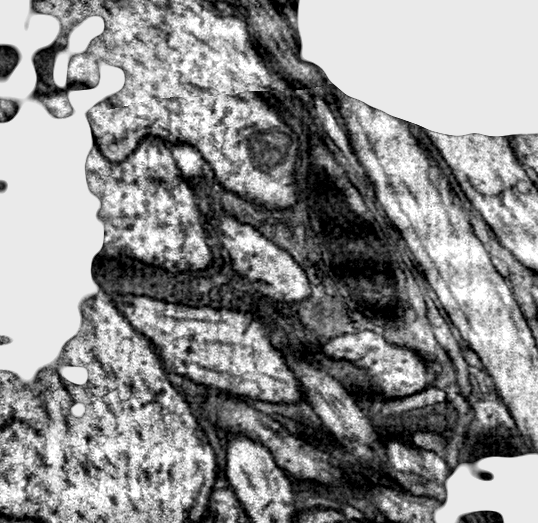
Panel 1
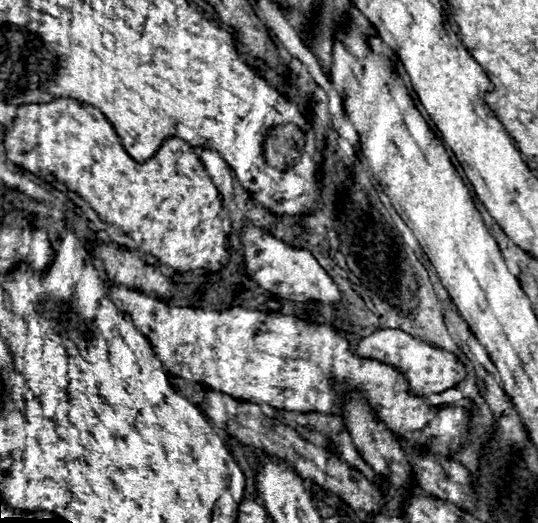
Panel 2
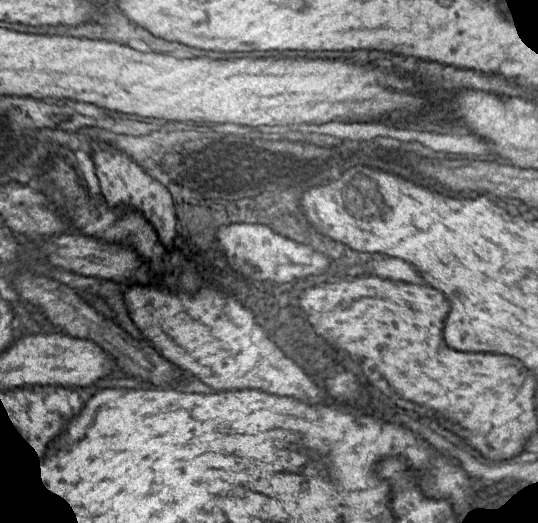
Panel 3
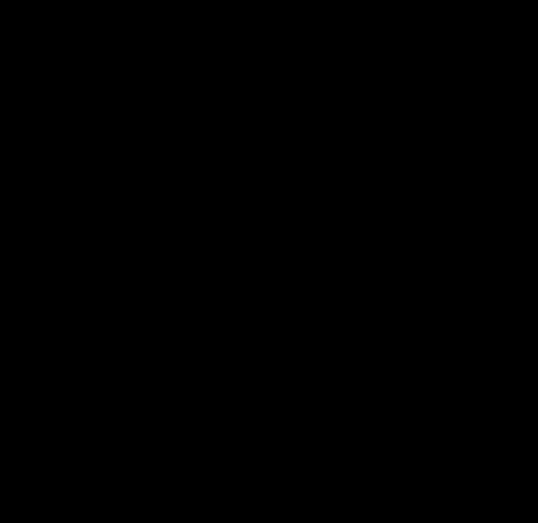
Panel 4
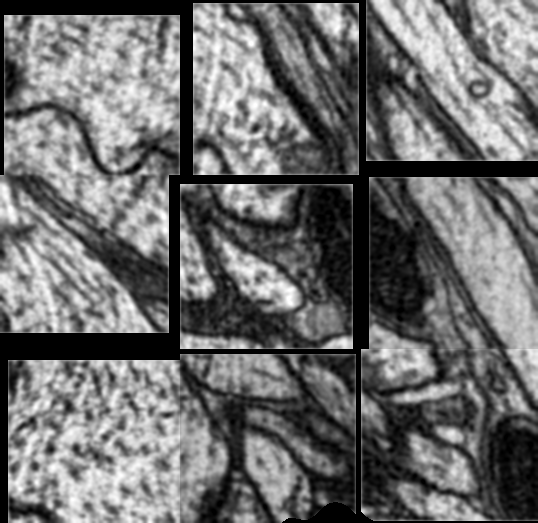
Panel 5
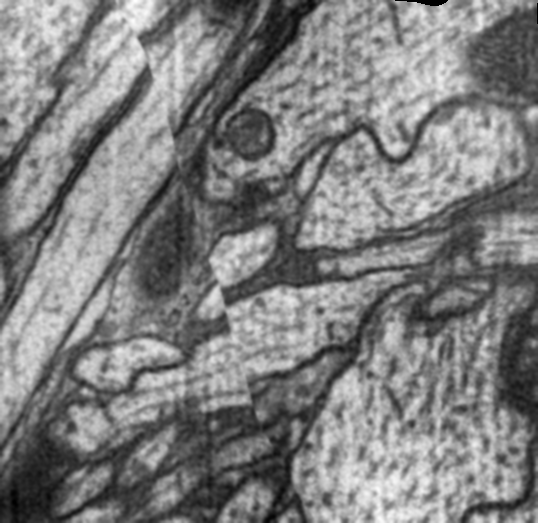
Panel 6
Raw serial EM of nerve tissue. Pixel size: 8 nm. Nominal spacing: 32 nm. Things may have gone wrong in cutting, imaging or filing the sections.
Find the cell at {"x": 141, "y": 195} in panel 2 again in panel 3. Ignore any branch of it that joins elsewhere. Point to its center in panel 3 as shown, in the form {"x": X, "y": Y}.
{"x": 392, "y": 326}

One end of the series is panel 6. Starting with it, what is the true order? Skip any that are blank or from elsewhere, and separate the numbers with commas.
6, 2, 3, 1, 5

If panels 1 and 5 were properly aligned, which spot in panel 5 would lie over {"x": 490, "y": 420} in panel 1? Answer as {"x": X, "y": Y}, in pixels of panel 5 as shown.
{"x": 513, "y": 413}

